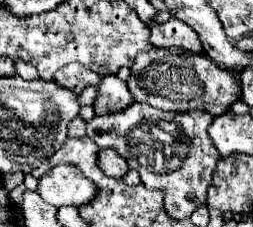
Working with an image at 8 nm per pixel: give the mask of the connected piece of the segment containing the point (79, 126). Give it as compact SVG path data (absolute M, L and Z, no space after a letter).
M82 117L72 119L68 125L68 137L86 137L86 121Z

